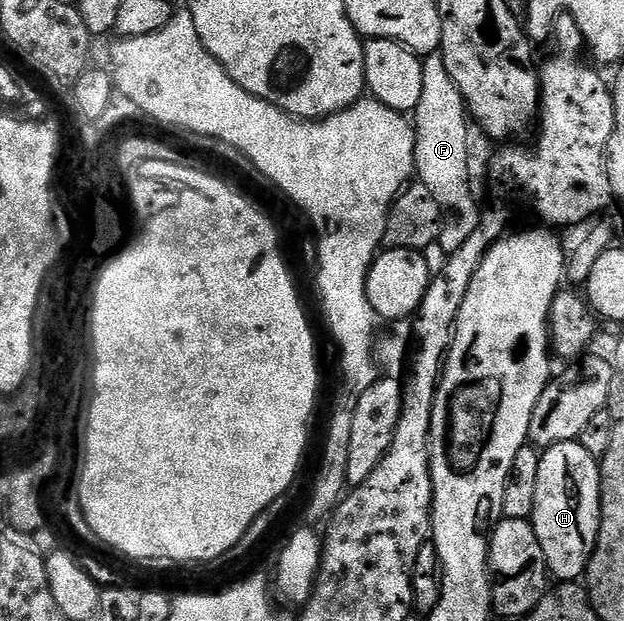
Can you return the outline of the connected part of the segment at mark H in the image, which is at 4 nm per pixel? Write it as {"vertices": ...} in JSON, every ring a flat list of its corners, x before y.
{"vertices":[[565,440,551,444,539,455,536,474,536,496,532,523,540,550,544,550,544,562,547,573,558,580,581,581,590,564,590,555,598,540,598,524,602,520,602,474,599,461,577,440]]}

